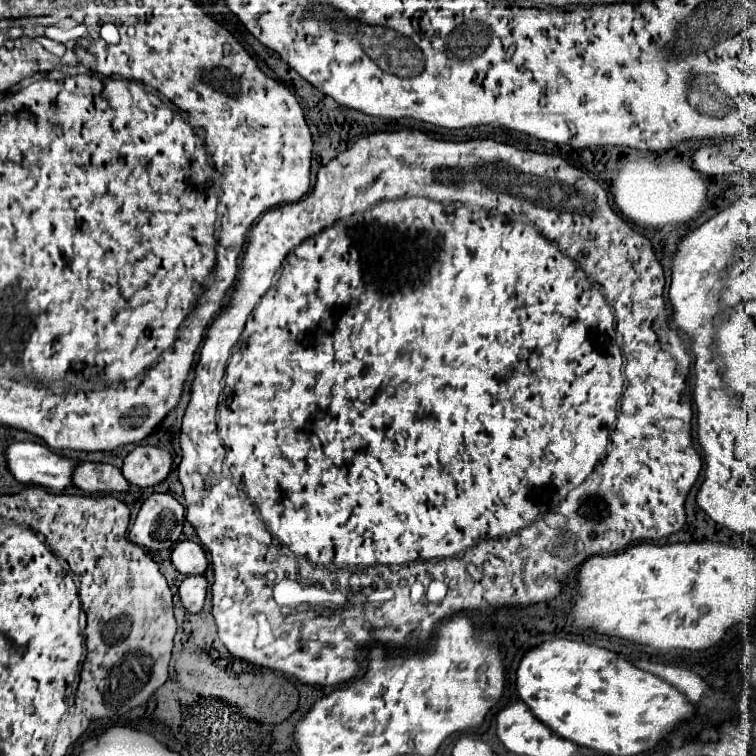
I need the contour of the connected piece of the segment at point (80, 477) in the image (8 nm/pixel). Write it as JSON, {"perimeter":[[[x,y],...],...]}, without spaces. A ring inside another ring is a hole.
{"perimeter":[[[84,461],[76,467],[74,477],[74,485],[88,493],[122,493],[130,487],[122,471],[108,463]]]}

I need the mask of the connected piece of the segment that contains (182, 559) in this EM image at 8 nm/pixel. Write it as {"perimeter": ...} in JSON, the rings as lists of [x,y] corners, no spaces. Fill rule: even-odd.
{"perimeter":[[[182,541],[172,549],[172,563],[184,575],[202,575],[208,569],[206,551],[194,541]]]}

